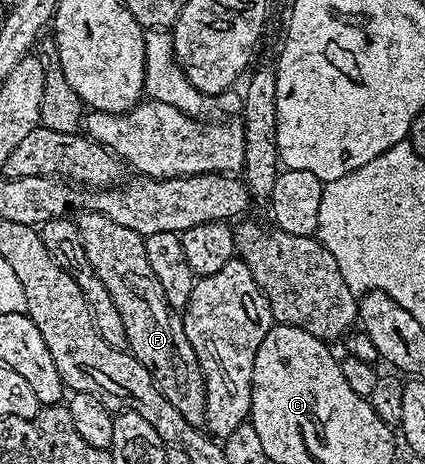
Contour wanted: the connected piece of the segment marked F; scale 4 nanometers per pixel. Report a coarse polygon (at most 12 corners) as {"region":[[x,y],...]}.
{"region":[[100,212],[77,223],[126,347],[203,428],[203,371],[143,236]]}

